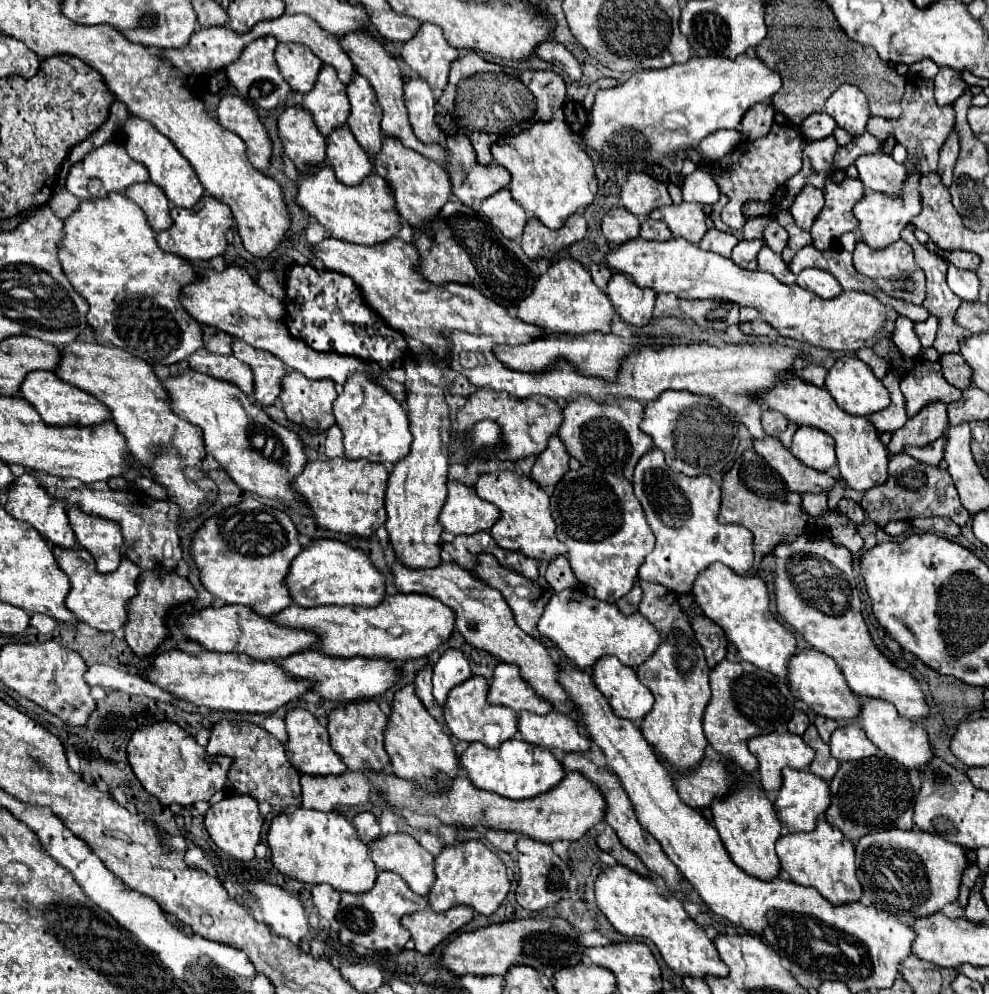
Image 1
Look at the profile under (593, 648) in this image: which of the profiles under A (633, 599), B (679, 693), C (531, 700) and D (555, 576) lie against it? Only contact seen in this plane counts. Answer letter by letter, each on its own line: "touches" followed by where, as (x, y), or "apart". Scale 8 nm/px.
A: touches (622, 612)
B: touches (659, 636)
C: apart
D: touches (568, 588)

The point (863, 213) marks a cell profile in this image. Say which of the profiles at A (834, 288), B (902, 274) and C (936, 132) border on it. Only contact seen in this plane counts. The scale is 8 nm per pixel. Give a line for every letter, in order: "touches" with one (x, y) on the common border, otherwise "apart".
A: apart
B: touches (877, 249)
C: touches (916, 169)

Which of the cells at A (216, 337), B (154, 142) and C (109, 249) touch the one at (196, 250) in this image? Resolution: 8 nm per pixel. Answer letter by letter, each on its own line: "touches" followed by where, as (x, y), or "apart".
A: apart
B: touches (187, 208)
C: touches (171, 252)

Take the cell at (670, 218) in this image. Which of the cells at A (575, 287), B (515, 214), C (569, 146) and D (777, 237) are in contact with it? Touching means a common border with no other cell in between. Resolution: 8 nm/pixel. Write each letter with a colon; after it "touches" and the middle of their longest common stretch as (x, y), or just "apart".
A: apart
B: apart
C: apart
D: apart

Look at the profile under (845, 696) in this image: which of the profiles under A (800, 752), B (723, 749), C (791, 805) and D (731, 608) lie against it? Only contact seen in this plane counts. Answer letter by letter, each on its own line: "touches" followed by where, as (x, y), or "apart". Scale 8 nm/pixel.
A: apart
B: touches (790, 689)
C: apart
D: touches (788, 664)

